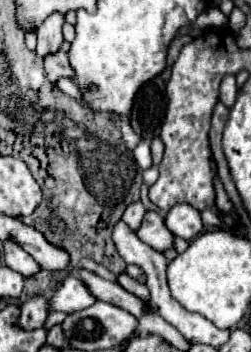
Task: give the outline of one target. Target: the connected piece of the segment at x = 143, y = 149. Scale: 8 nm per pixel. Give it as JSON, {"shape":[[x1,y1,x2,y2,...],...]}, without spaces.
{"shape":[[142,140,142,142,134,148,132,154,134,154,134,158,136,158,136,162,140,164,142,170,146,170,146,168,152,166,152,160,150,160,150,142]]}

